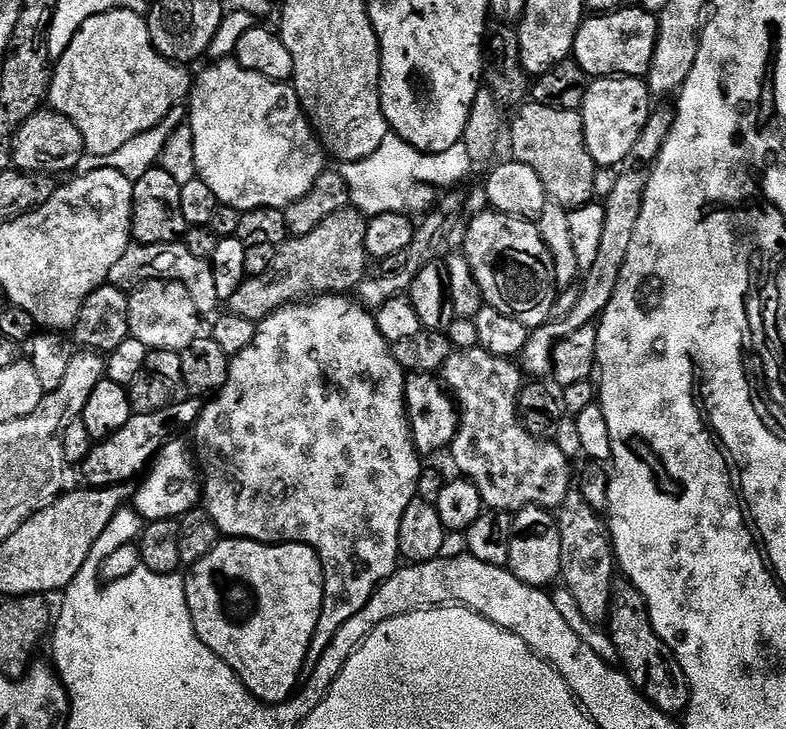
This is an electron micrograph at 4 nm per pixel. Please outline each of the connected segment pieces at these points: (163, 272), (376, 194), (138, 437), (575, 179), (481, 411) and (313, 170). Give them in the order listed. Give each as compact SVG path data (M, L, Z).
M182 242L129 244L126 254L122 254L118 262L114 262L107 283L128 294L150 280L173 280L186 286L186 290L190 290L190 298L194 298L194 306L199 310L201 317L208 318L208 315L211 317L217 311L215 308L221 307L218 290L214 290L214 270L211 263L202 258L194 258L194 254L190 254L190 250Z
M393 132L383 139L381 146L369 158L347 161L339 167L339 172L346 180L351 205L368 218L403 211L406 195L413 186L430 184L442 190L452 188L455 187L452 185L468 177L471 170L474 170L474 165L464 141L456 143L442 154L430 155L410 147Z
M196 398L187 399L177 399L162 410L154 410L154 414L133 414L130 422L122 426L122 430L118 430L106 440L99 441L84 459L83 483L90 488L115 488L118 484L132 482L132 479L135 481L171 440L184 434L187 428L189 431L200 419L201 401Z
M528 102L515 109L513 116L516 117L510 120L511 159L515 163L530 166L530 170L542 178L549 201L569 210L593 203L596 196L594 178L598 166L594 158L590 158L590 150L586 146L583 115L577 110L558 110Z
M461 348L453 350L450 358L446 362L446 366L442 369L442 383L448 389L451 397L456 402L457 409L462 413L462 427L456 432L456 437L450 449L452 460L456 463L456 468L463 479L468 480L478 490L478 494L482 494L484 499L485 509L498 514L515 514L521 511L524 507L538 506L540 508L547 508L549 510L556 510L564 503L567 494L572 489L572 468L565 452L553 441L539 440L526 431L521 423L521 415L519 411L520 391L524 382L524 378L517 363L514 363L509 357L502 357L487 352L485 348Z
M221 58L207 66L201 76L195 77L186 104L186 124L193 134L197 177L214 190L221 205L237 208L241 213L255 208L287 208L314 186L326 168L326 153L300 107L295 87L246 70L234 58Z

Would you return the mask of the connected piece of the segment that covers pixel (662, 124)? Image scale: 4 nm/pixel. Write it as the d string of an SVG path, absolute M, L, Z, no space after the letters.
M657 107L653 111L638 142L634 142L634 150L630 150L630 154L626 154L626 158L618 165L618 182L614 190L609 196L603 197L606 223L602 229L600 248L594 266L590 266L590 270L583 273L579 281L580 293L574 310L561 320L552 320L543 324L541 328L533 328L529 331L528 341L520 355L521 367L528 376L530 374L532 378L547 377L552 371L552 355L558 342L570 338L570 334L582 330L588 324L596 324L604 315L610 298L614 298L618 278L622 278L622 266L626 266L626 254L630 254L630 241L634 239L634 229L638 227L638 218L642 215L646 186L650 186L652 171L672 129L674 112L671 107L668 108Z

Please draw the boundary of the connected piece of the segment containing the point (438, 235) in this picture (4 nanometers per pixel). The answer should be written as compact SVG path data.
M456 192L445 193L438 202L437 208L432 210L416 227L414 238L411 240L411 245L405 253L404 265L400 268L398 273L387 273L367 277L356 289L357 301L364 305L369 310L381 308L390 298L398 295L405 295L411 291L412 284L417 278L418 274L430 264L441 261L448 253L448 246L450 238L456 228L453 220L459 218L460 214L465 213L466 200L461 194L452 194Z

